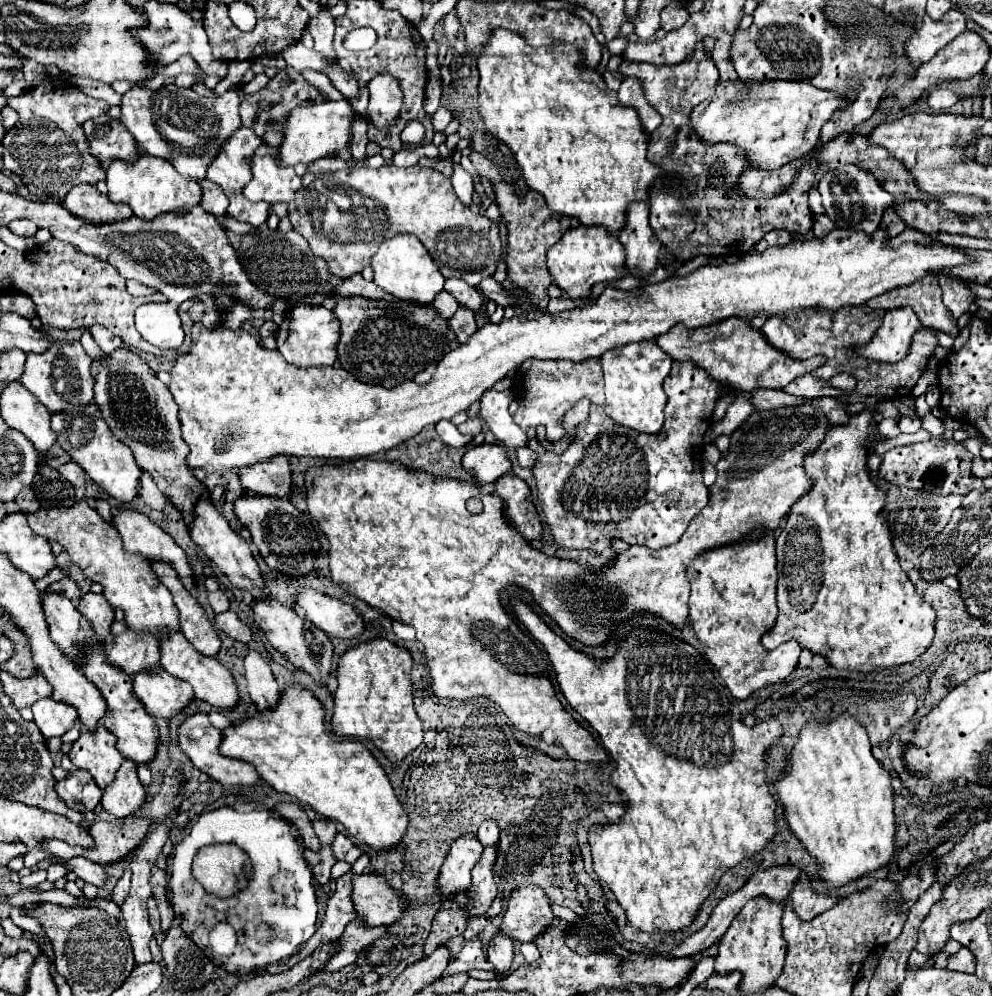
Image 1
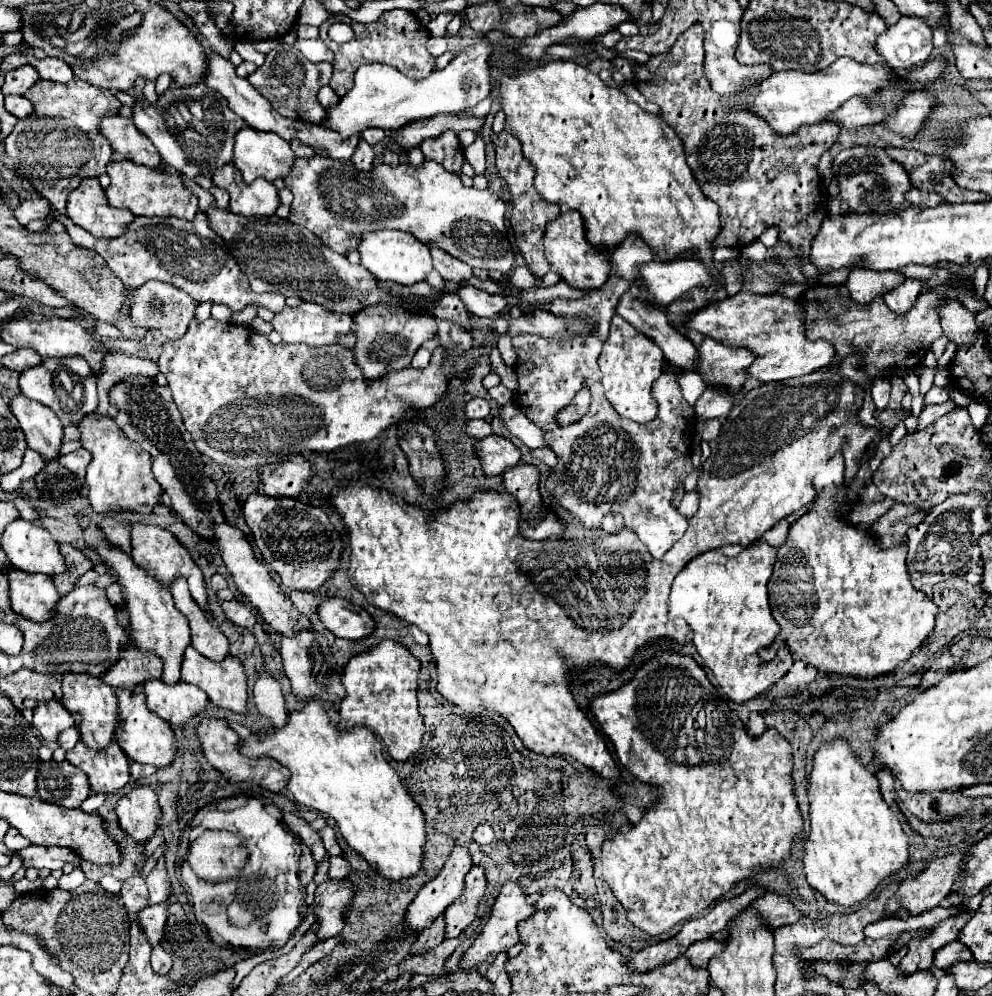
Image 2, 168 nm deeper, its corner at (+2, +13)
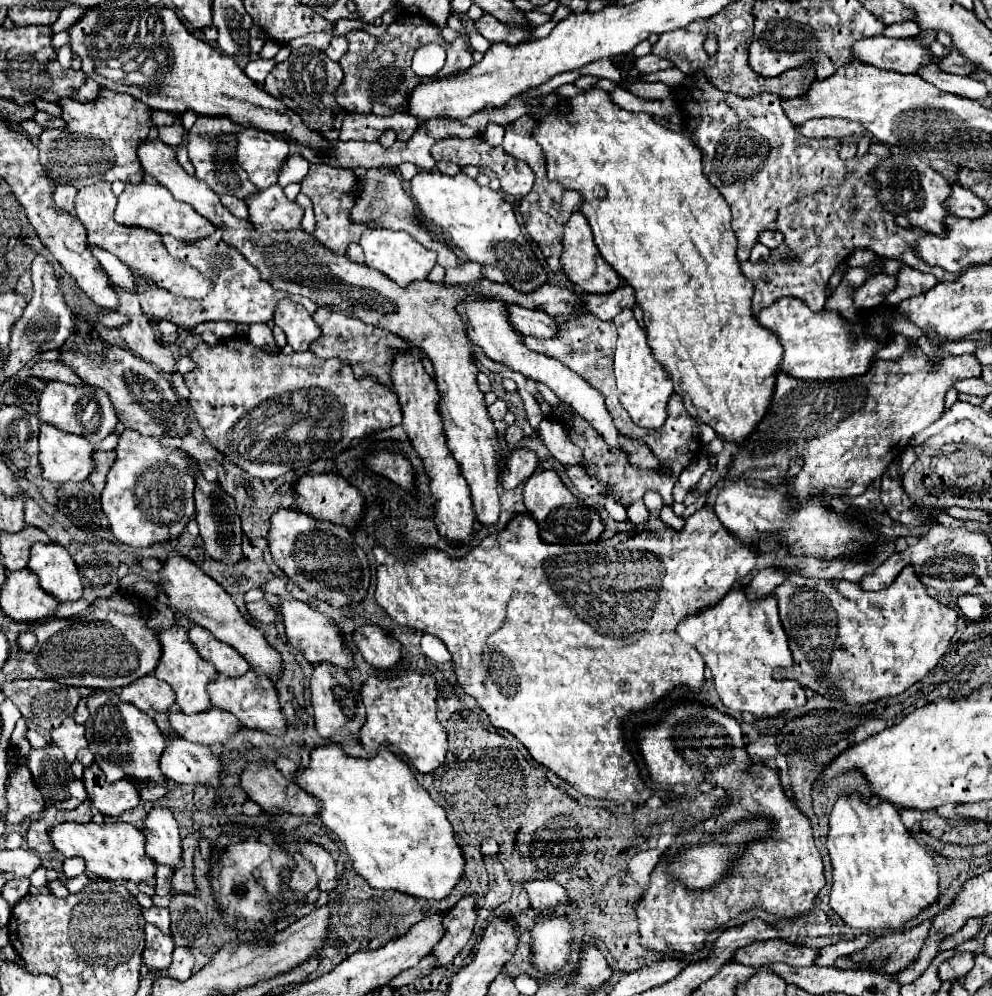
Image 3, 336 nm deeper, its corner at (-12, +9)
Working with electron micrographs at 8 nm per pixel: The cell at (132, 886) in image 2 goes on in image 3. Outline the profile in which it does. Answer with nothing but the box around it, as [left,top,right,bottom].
[143,906,171,936]

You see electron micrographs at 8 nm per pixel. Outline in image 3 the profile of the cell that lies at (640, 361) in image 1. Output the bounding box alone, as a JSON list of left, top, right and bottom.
[613,308,673,430]

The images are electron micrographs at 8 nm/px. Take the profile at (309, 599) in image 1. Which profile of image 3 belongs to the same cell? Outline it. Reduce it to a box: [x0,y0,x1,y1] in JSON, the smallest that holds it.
[353,626,401,670]

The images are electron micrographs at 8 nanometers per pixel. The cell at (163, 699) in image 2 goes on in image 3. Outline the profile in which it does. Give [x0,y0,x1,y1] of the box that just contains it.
[169,708,241,746]

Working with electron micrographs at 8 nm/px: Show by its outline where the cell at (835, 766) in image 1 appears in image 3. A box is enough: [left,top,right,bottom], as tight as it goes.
[827,794,941,932]

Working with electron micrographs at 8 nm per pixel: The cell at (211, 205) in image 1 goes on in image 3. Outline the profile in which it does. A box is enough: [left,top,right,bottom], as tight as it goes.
[221,196,249,220]

